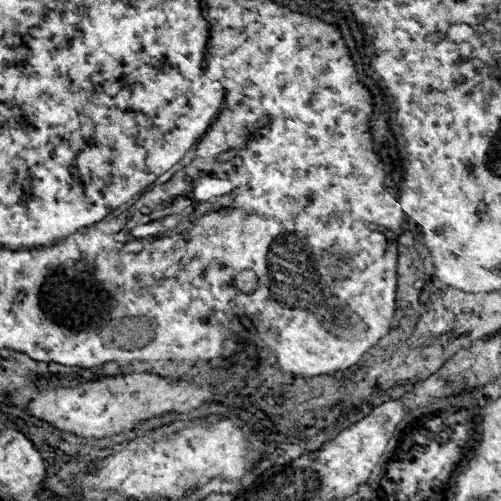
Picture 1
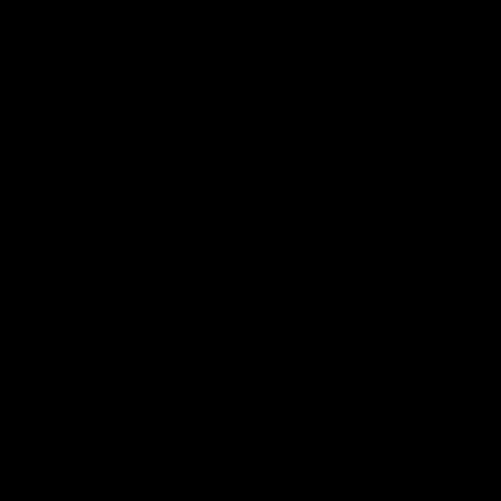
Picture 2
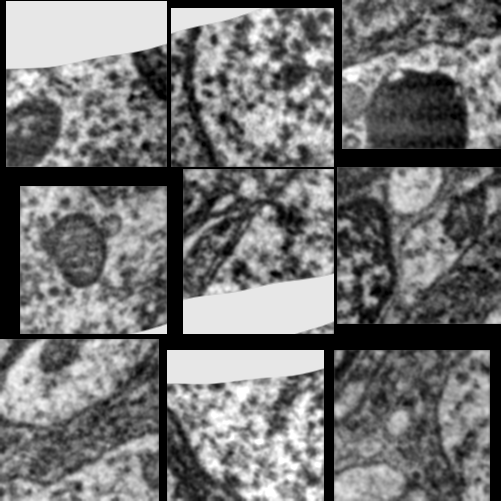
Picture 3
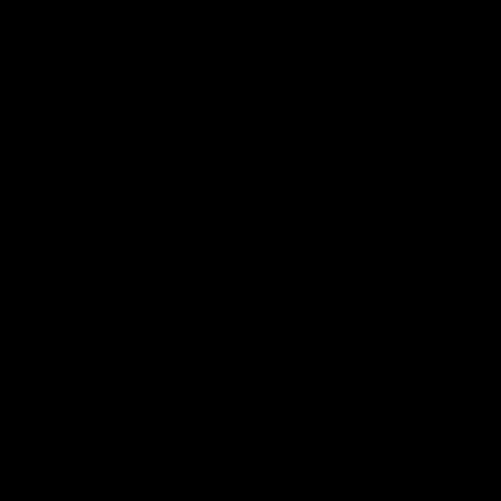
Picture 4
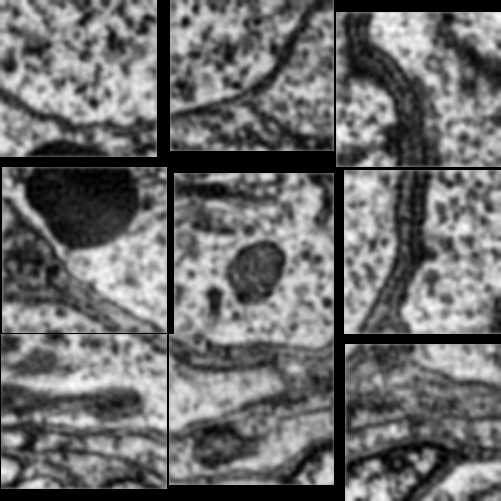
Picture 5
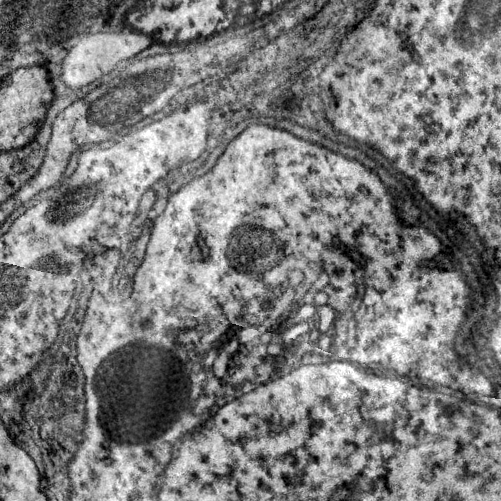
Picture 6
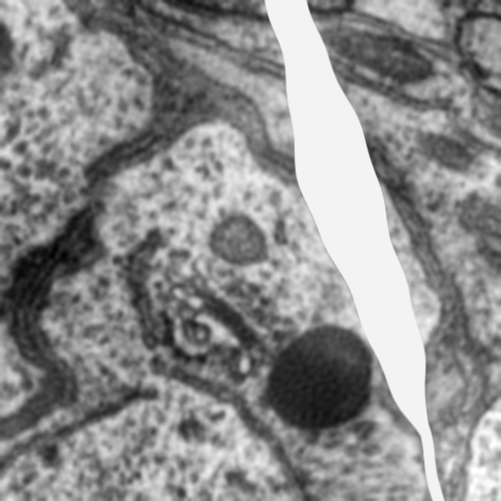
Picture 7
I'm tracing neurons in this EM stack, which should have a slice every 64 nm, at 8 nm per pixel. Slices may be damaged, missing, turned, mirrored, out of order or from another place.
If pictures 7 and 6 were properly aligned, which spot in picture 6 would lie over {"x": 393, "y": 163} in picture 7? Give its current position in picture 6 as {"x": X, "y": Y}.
{"x": 144, "y": 201}

